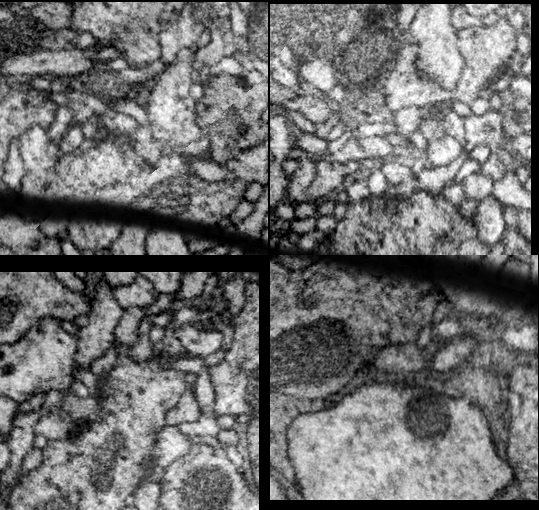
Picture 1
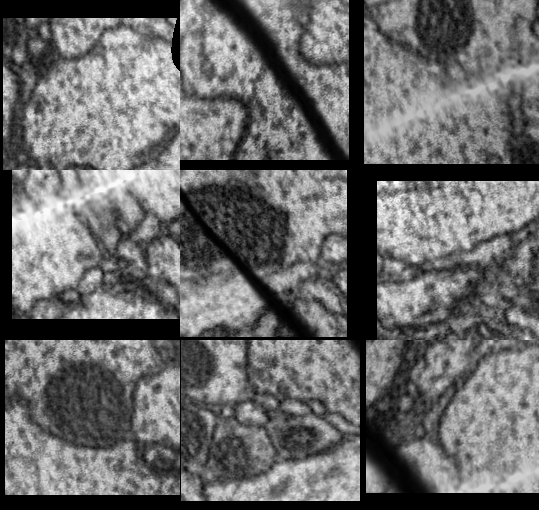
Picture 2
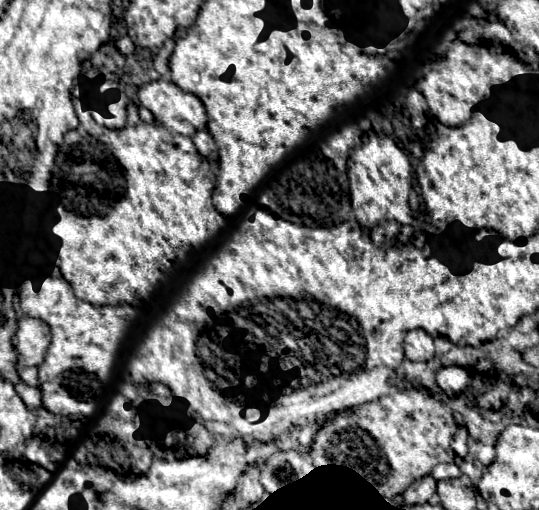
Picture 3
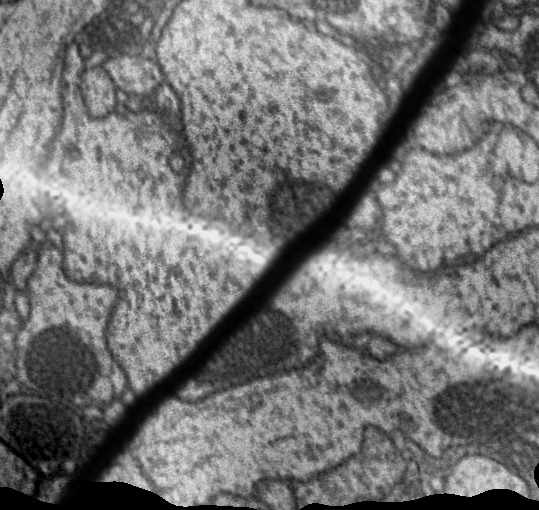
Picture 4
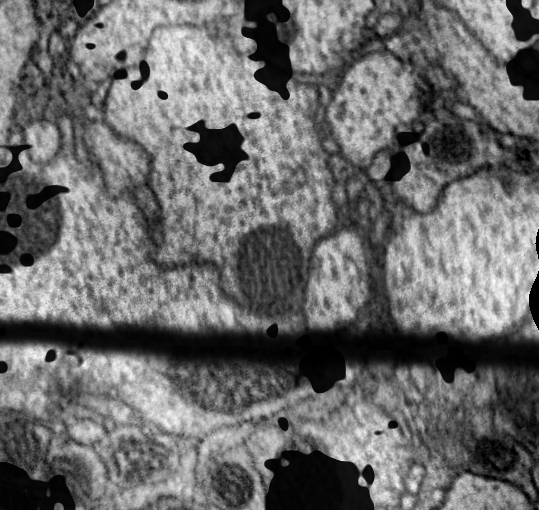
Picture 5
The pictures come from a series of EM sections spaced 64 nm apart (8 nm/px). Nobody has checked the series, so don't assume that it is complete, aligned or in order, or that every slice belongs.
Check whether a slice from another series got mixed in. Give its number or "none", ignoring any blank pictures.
1

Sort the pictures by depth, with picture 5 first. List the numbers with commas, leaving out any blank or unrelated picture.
5, 3, 2, 4

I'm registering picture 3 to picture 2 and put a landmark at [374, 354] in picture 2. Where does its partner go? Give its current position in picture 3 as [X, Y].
[85, 5]

